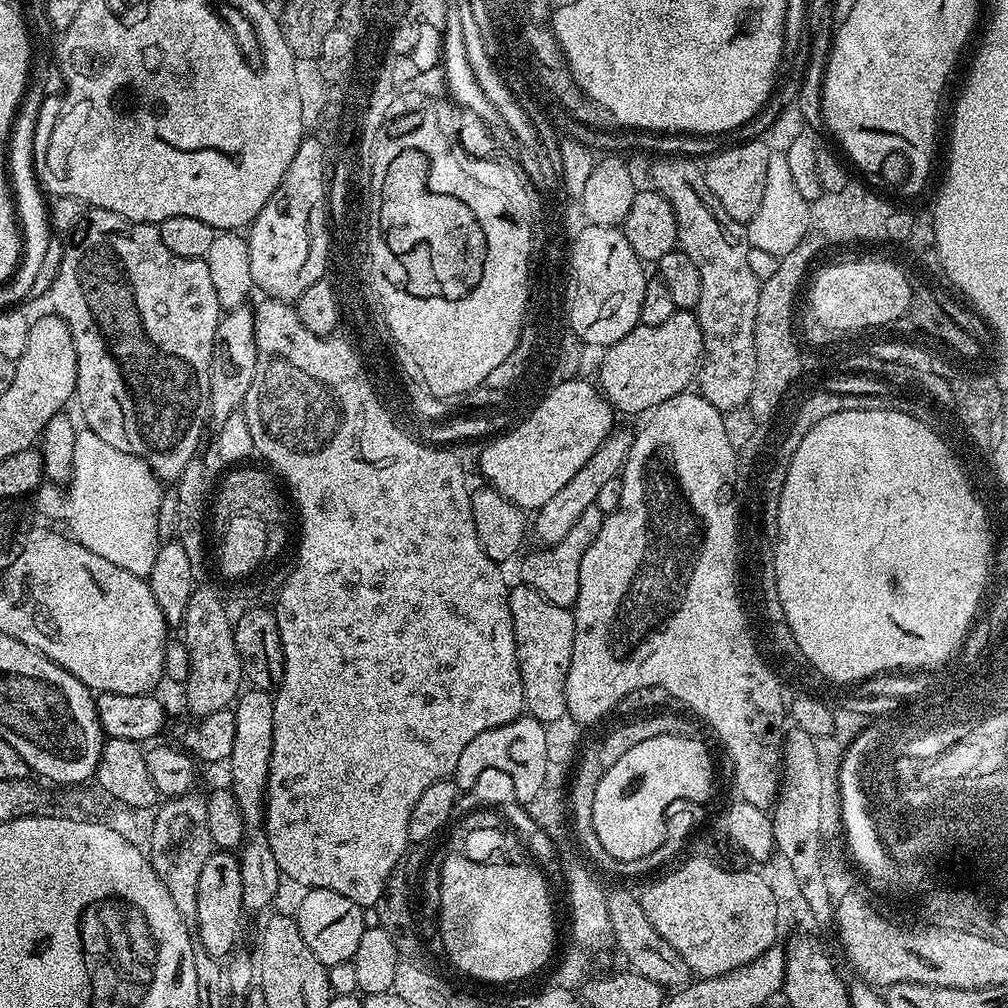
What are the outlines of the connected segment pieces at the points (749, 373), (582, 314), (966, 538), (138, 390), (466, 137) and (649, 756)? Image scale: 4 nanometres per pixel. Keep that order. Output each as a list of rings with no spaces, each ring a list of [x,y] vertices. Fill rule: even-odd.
[[[665,156],[653,160],[656,161],[652,164],[651,187],[670,202],[676,219],[676,243],[679,251],[686,253],[694,266],[698,266],[698,274],[702,274],[702,298],[698,298],[698,306],[694,309],[704,343],[704,358],[698,373],[698,391],[719,412],[732,412],[747,404],[756,381],[754,317],[758,314],[758,294],[762,281],[756,277],[754,270],[750,270],[748,233],[745,225],[734,222],[734,218],[730,218],[726,210],[722,210],[722,202],[718,202],[710,186],[706,186],[704,169],[695,159]]]
[[[585,223],[583,227],[571,241],[570,276],[572,274],[576,279],[576,297],[572,300],[572,309],[568,308],[566,312],[567,326],[578,338],[582,338],[589,349],[606,350],[614,342],[626,338],[626,334],[630,334],[630,330],[640,323],[642,294],[648,285],[644,276],[646,264],[638,258],[638,254],[634,254],[634,250],[630,250],[630,242],[626,242],[619,227],[607,228],[590,223]]]
[[[895,406],[882,410],[842,410],[842,414],[830,414],[830,418],[822,418],[822,422],[818,422],[818,426],[814,426],[814,430],[802,438],[798,450],[794,450],[786,470],[782,498],[778,502],[778,530],[773,564],[784,617],[805,661],[811,663],[825,681],[837,680],[840,684],[848,684],[851,680],[864,680],[879,672],[888,674],[893,670],[909,670],[916,663],[931,662],[955,642],[968,620],[970,605],[976,604],[978,581],[985,580],[984,516],[980,516],[976,500],[968,496],[968,488],[964,485],[964,480],[960,480],[956,464],[948,460],[944,444],[940,444],[932,432],[920,428],[918,420],[912,418],[908,410],[899,412]]]
[[[89,208],[87,214],[82,218],[82,222],[74,229],[67,237],[68,244],[63,245],[64,257],[62,258],[62,266],[58,270],[58,274],[52,283],[52,289],[48,291],[47,299],[52,300],[51,311],[55,315],[60,316],[66,322],[66,326],[70,330],[70,334],[74,338],[74,350],[78,358],[78,374],[76,375],[76,395],[74,397],[75,403],[80,403],[80,412],[84,415],[87,431],[98,434],[98,438],[102,438],[102,442],[107,442],[109,446],[114,446],[114,450],[122,450],[126,454],[134,454],[140,460],[151,468],[153,474],[156,475],[157,480],[161,482],[176,482],[182,470],[186,470],[186,466],[194,459],[197,459],[198,452],[196,447],[200,444],[200,435],[204,432],[204,420],[206,424],[206,417],[208,416],[208,399],[210,398],[210,358],[214,354],[214,330],[218,330],[218,322],[222,315],[222,309],[219,304],[218,296],[215,294],[213,280],[210,278],[209,267],[205,259],[195,260],[194,258],[178,258],[178,254],[171,252],[169,248],[162,243],[160,237],[160,229],[154,224],[143,224],[142,222],[134,222],[122,218],[118,214],[114,214],[110,210],[102,210],[101,208]]]
[[[455,12],[448,16],[448,22],[442,27],[443,31],[443,65],[447,94],[457,107],[463,109],[471,119],[465,123],[461,130],[460,142],[469,157],[483,157],[485,154],[500,154],[496,152],[517,151],[518,141],[515,134],[506,126],[502,114],[486,98],[478,78],[474,78],[474,66],[470,66],[470,58],[466,58],[466,34],[462,34],[462,23],[456,21]],[[472,116],[476,120],[472,120]]]
[[[659,736],[626,750],[598,782],[594,830],[602,850],[622,862],[646,858],[664,844],[667,808],[674,799],[704,802],[712,792],[708,748],[692,736]]]

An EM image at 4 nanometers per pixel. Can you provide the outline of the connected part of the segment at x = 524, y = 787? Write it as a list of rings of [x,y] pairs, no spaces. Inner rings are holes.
[[[527,714],[521,715],[519,720],[506,726],[498,726],[494,730],[486,730],[462,750],[460,757],[456,759],[454,779],[457,789],[467,790],[474,786],[478,774],[482,770],[497,767],[510,774],[514,780],[514,794],[516,802],[529,805],[539,794],[545,791],[544,783],[548,780],[550,767],[546,754],[546,730],[545,725],[540,724]]]

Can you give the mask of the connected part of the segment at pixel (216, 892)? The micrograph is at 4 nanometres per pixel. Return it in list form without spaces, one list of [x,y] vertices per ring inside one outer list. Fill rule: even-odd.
[[[228,850],[213,851],[212,856],[206,858],[206,866],[202,866],[202,875],[198,878],[198,922],[195,931],[199,947],[218,961],[231,957],[234,952],[232,947],[240,936],[240,916],[244,915],[239,859]]]

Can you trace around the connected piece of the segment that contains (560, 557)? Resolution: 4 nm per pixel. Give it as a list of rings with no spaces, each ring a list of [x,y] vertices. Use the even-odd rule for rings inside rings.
[[[595,506],[582,510],[582,518],[574,522],[574,530],[562,538],[562,542],[537,547],[537,552],[532,552],[520,564],[520,577],[523,583],[530,585],[542,598],[554,602],[554,606],[572,608],[578,598],[578,570],[582,562],[582,554],[590,550],[596,532],[602,530],[605,513]]]

